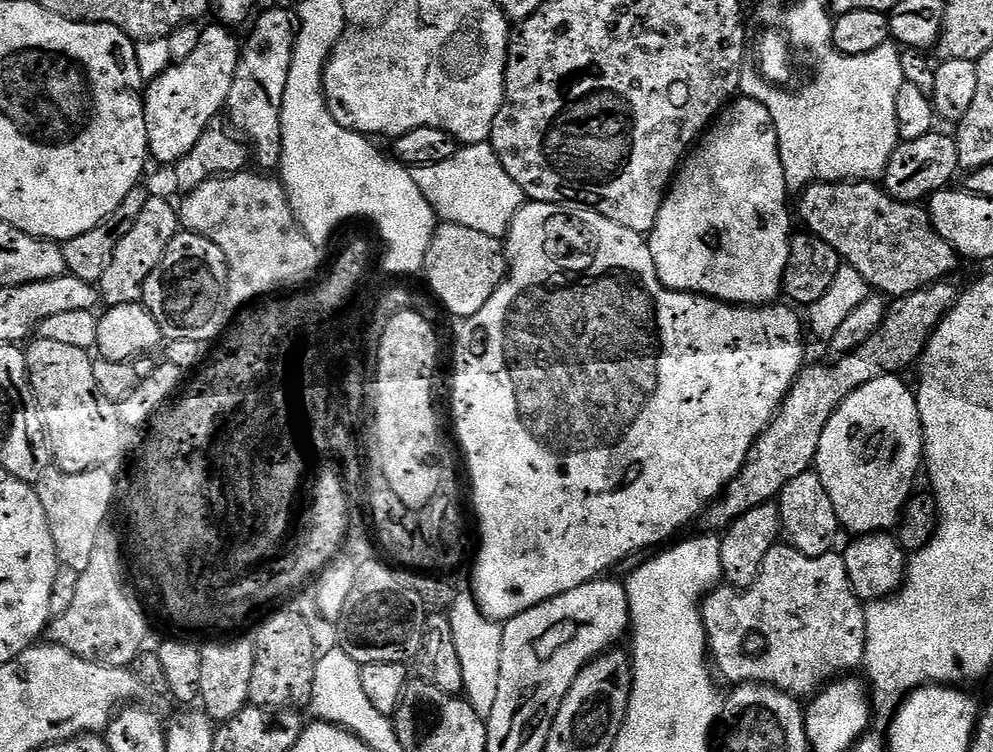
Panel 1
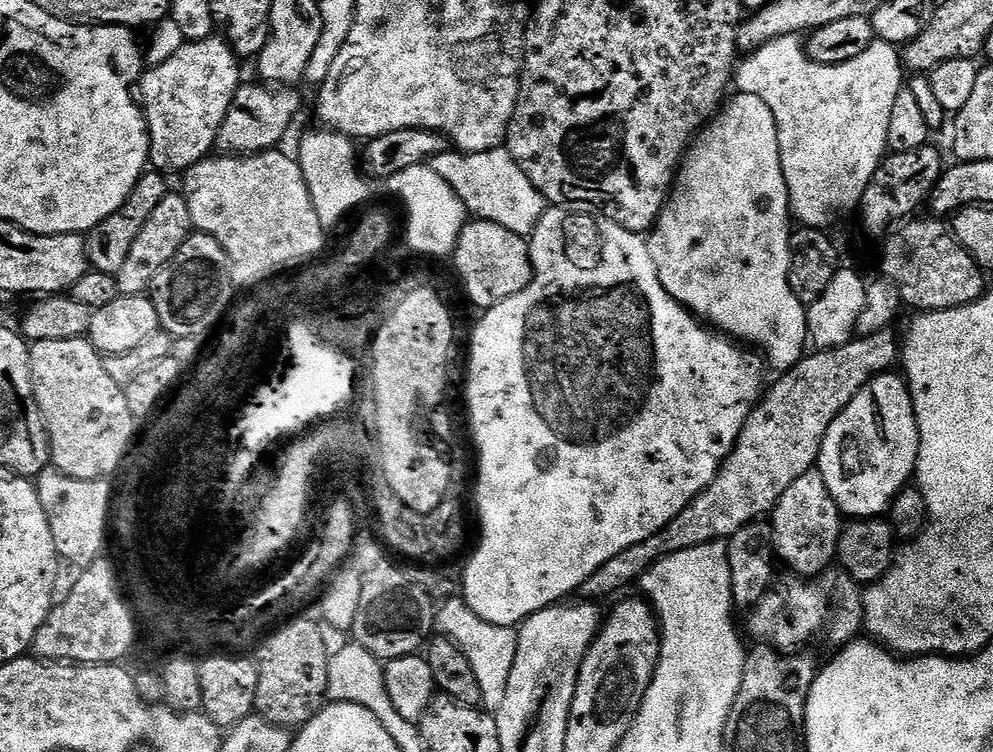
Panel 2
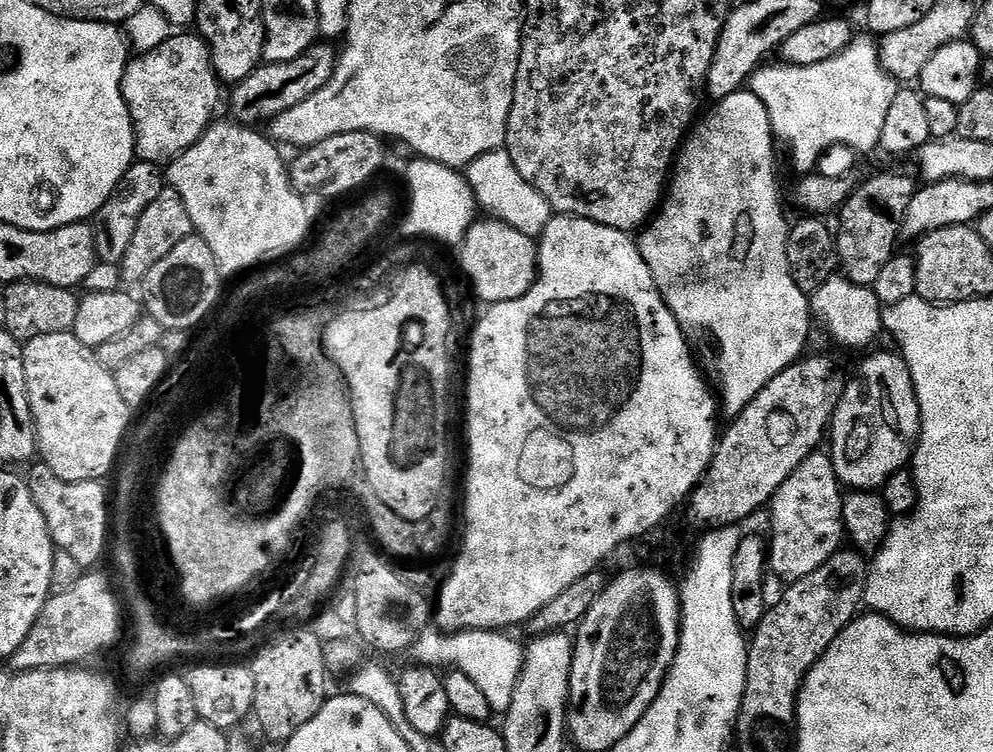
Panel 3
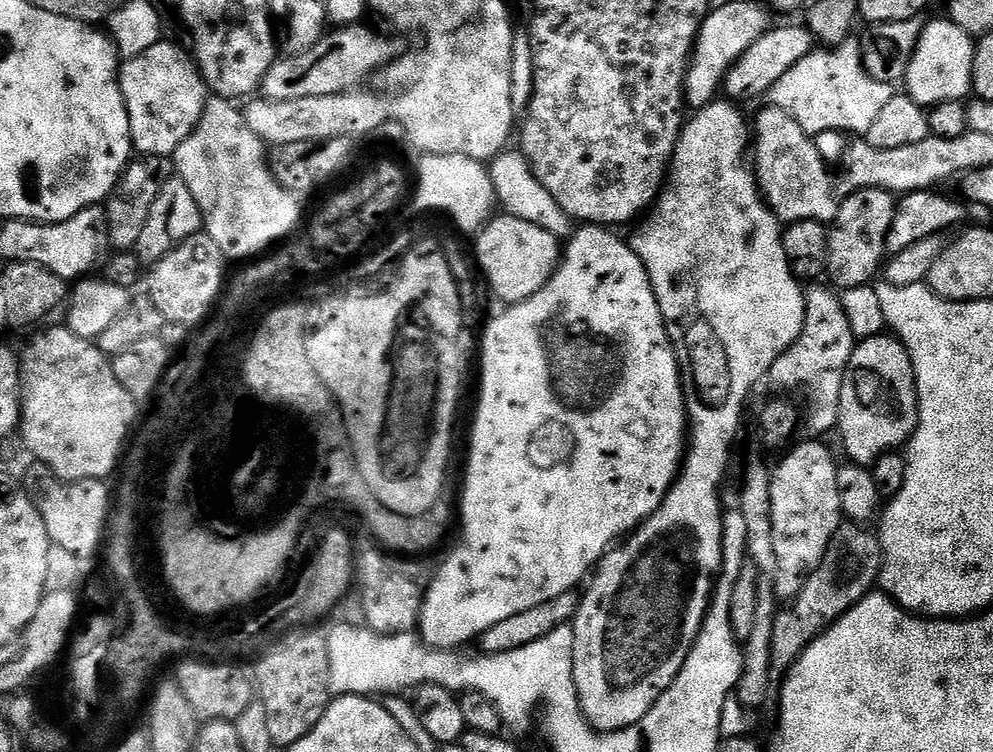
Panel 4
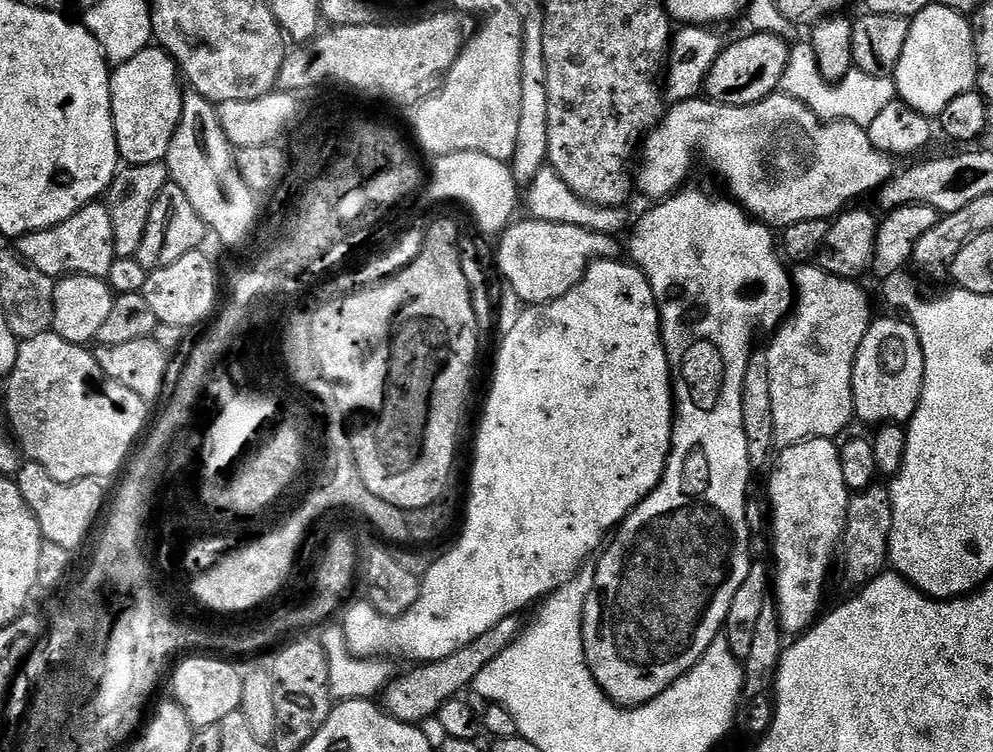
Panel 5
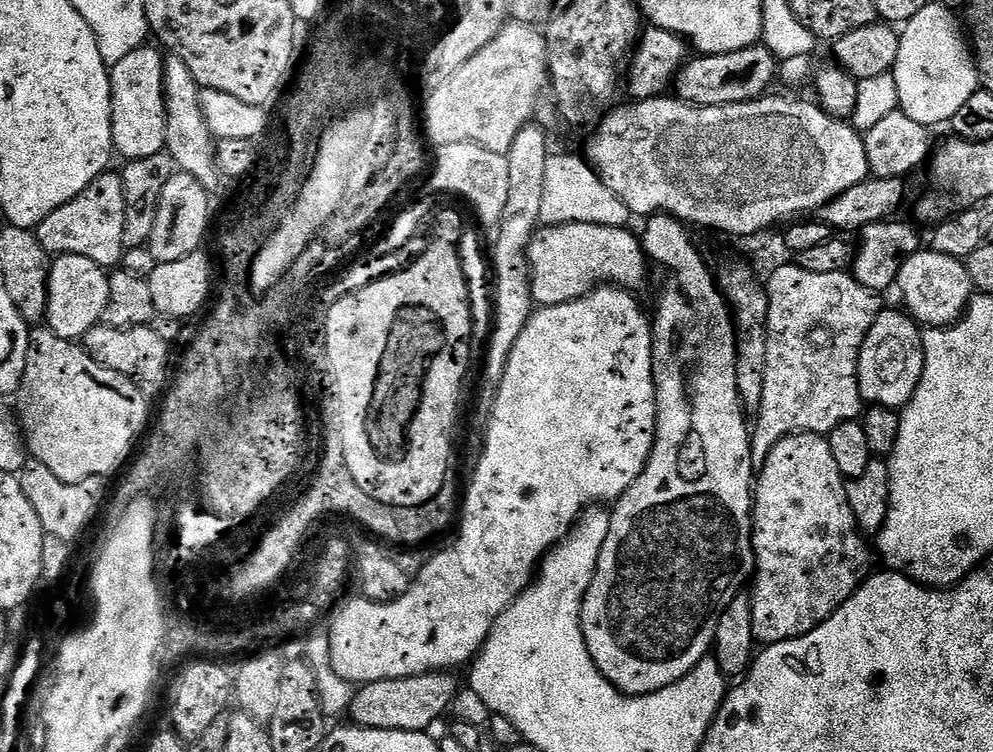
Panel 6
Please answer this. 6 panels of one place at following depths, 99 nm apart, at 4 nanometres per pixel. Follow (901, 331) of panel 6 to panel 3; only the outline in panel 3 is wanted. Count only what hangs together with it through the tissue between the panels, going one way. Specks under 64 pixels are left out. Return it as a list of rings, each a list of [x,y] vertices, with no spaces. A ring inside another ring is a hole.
[[[873,351],[871,354],[868,354],[873,354],[873,356],[866,357],[865,360],[861,362],[860,369],[858,369],[857,372],[853,374],[853,376],[851,373],[850,379],[844,385],[844,393],[842,394],[842,398],[838,402],[838,406],[836,407],[836,413],[832,415],[832,422],[830,425],[830,444],[832,440],[832,448],[830,447],[830,455],[832,458],[832,465],[834,466],[834,470],[836,471],[836,476],[838,477],[838,479],[841,482],[841,485],[843,485],[845,489],[855,490],[858,492],[870,492],[873,490],[883,489],[884,483],[886,483],[886,481],[888,481],[888,479],[890,478],[890,474],[894,474],[895,472],[897,472],[898,470],[902,470],[903,468],[908,468],[912,459],[912,453],[916,450],[916,442],[920,439],[920,407],[918,406],[918,398],[916,397],[916,391],[914,390],[914,382],[912,381],[912,375],[910,374],[910,370],[908,369],[907,362],[905,362],[903,356],[897,354],[895,351],[892,351],[893,353],[875,352],[876,351]]]

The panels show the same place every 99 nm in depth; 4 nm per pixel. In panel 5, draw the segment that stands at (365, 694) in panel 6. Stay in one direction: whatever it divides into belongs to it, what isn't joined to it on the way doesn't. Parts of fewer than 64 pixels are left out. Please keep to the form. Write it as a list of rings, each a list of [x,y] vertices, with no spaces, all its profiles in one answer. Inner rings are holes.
[[[519,615],[502,618],[498,626],[486,630],[486,634],[481,634],[470,646],[458,649],[444,660],[435,660],[433,664],[409,667],[412,669],[405,676],[397,675],[389,680],[388,687],[382,693],[383,711],[398,722],[413,726],[420,726],[424,720],[435,717],[443,704],[457,699],[467,684],[468,687],[475,685],[478,674],[482,674],[482,670],[486,670],[486,666],[490,666],[490,662],[494,662],[502,650],[514,643],[522,628],[520,619]]]

